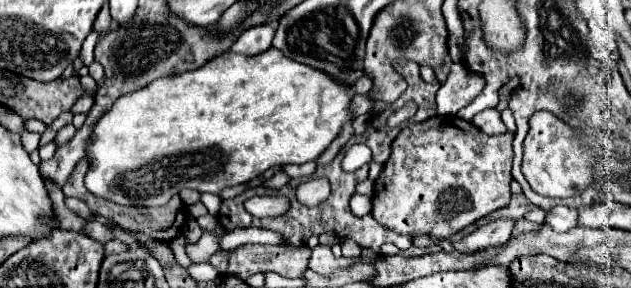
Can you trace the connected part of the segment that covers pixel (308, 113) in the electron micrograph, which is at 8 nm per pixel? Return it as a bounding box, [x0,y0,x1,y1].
[84,47,352,207]

